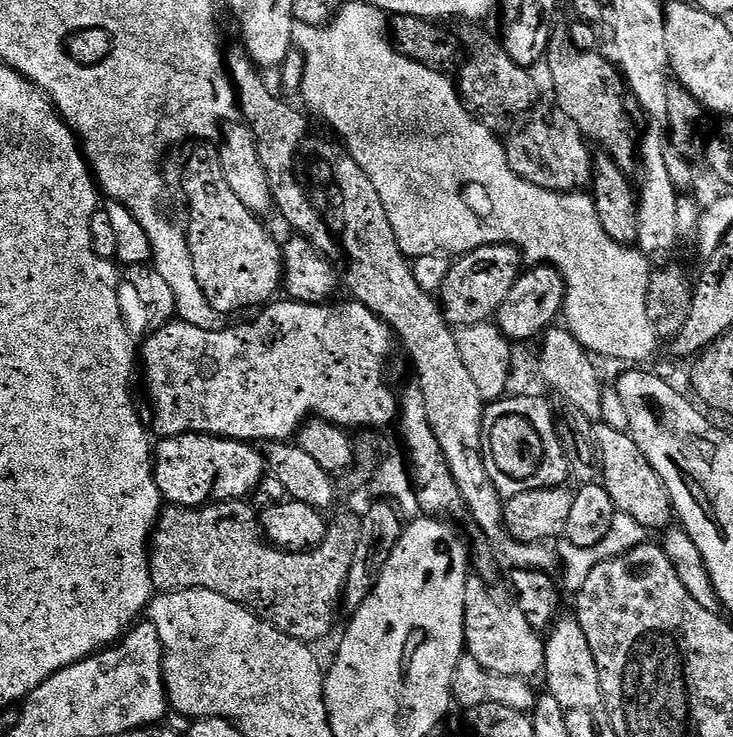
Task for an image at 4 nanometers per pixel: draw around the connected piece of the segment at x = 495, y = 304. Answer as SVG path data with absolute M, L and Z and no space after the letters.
M491 244L461 255L457 260L451 265L448 277L438 293L444 321L456 330L476 323L486 323L495 317L496 311L500 309L502 302L506 302L520 276L522 253L510 244Z

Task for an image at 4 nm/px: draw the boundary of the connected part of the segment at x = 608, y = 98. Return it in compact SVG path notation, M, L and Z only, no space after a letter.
M556 30L549 38L546 65L553 82L560 84L558 107L564 111L566 118L578 126L585 141L600 144L596 146L613 156L623 172L632 174L638 168L638 132L636 136L630 121L616 120L616 95L620 88L622 92L622 76L609 57L608 61L598 53L596 50L580 51L567 31Z

